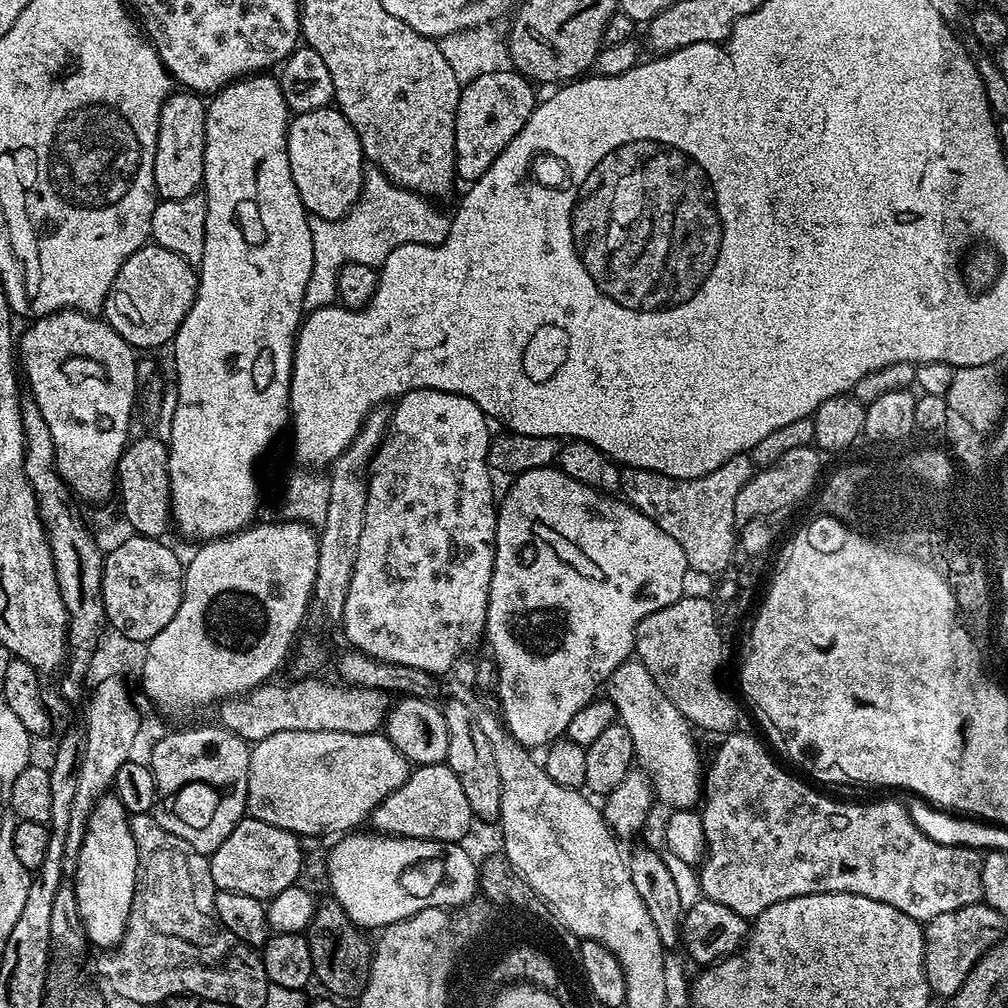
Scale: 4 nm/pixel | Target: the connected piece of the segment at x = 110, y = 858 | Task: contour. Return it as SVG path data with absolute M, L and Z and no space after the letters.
M105 794L92 808L74 875L78 912L89 945L111 950L120 943L128 925L137 870L138 850L130 830L130 814L117 796Z

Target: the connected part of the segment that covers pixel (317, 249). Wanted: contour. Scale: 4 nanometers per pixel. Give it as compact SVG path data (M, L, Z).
M371 166L365 167L364 190L356 205L348 211L348 215L342 217L341 220L323 220L312 216L308 221L314 242L314 270L310 270L310 282L306 282L305 309L327 308L337 299L336 275L342 266L346 266L350 262L379 266L384 263L390 250L403 244L441 244L448 236L450 216L449 213L439 212L438 209L431 208L428 204L431 203L425 197L411 192L408 188L399 188L397 184L393 184L380 169Z

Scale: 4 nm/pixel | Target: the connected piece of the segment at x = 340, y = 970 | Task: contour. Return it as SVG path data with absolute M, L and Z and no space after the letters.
M331 898L319 905L316 916L306 929L306 939L310 946L312 975L315 983L325 988L332 998L340 996L359 997L368 985L368 975L372 969L373 941L365 929L356 927L352 919L344 913L340 903Z

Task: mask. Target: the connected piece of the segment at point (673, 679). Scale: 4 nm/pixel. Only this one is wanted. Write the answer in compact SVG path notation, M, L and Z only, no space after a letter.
M685 594L670 606L654 610L654 614L638 622L634 656L644 663L646 670L650 670L650 678L654 678L658 690L662 690L662 694L666 694L666 698L670 698L670 702L678 706L680 713L688 719L689 725L697 729L705 728L708 732L731 734L741 727L740 708L736 705L735 698L727 696L716 681L716 671L724 660L724 636L720 633L720 624L716 621L716 616L718 617L718 609L709 597L707 600L704 596Z

